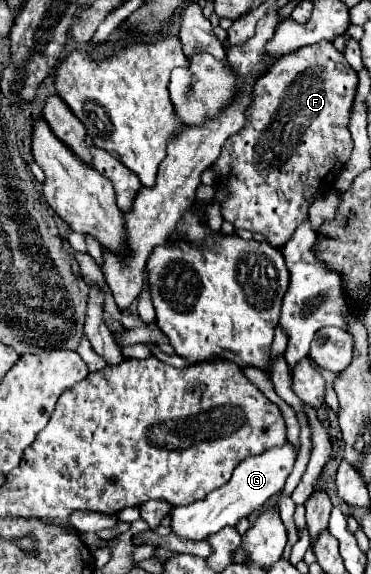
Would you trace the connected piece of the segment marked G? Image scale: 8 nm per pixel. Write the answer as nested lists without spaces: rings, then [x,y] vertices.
[[[285,444],[281,448],[271,448],[259,456],[251,456],[243,460],[235,468],[231,480],[225,486],[209,492],[203,500],[173,508],[171,510],[171,532],[183,540],[207,540],[211,534],[217,534],[225,526],[237,526],[241,518],[251,516],[271,496],[277,496],[283,490],[285,480],[293,470],[295,458],[297,456],[295,456],[293,446]]]

